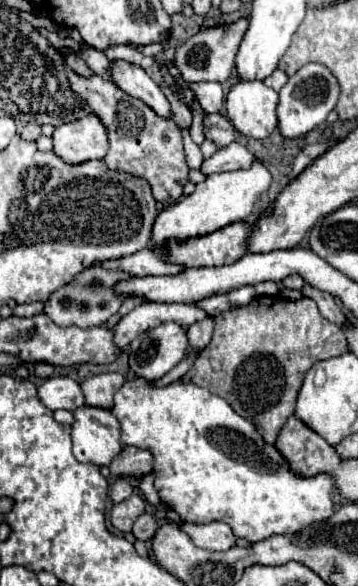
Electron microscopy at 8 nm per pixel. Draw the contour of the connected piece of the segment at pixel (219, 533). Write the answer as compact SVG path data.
M210 522L210 524L182 524L182 530L194 540L196 546L206 550L228 550L236 546L236 534L226 522Z

